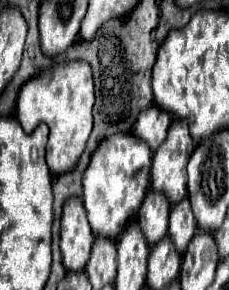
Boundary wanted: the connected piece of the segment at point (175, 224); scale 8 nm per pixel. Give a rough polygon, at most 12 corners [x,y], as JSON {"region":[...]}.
{"region":[[190,201],[170,211],[168,235],[182,255],[196,233]]}

